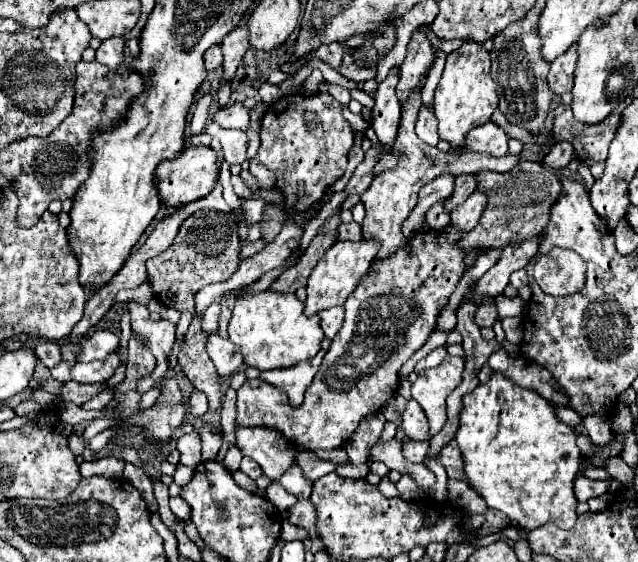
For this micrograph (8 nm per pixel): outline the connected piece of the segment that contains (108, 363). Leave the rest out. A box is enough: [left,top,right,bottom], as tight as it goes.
[72,354,120,384]

